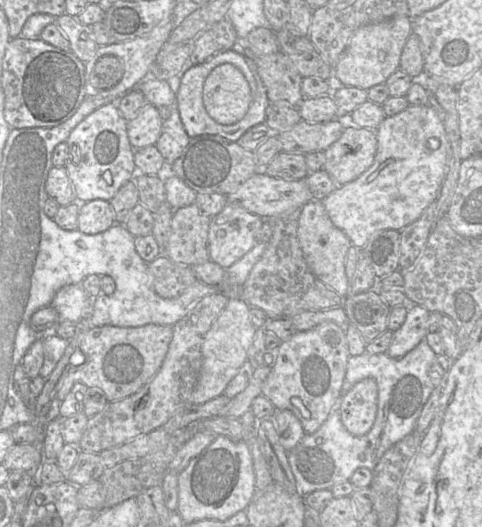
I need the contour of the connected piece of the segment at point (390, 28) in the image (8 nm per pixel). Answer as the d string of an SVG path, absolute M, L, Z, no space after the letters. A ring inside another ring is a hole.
M409 16L394 17L360 27L351 37L334 68L335 75L345 86L366 90L385 83L395 71L400 69L401 54L411 33L412 19Z

